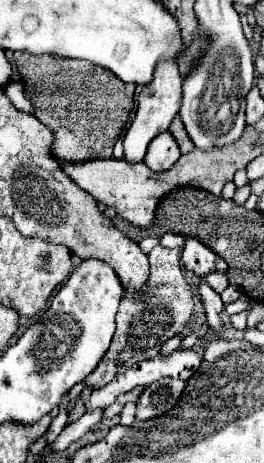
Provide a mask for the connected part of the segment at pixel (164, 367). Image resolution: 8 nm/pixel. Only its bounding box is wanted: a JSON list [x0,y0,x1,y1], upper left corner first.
[85,348,201,412]

